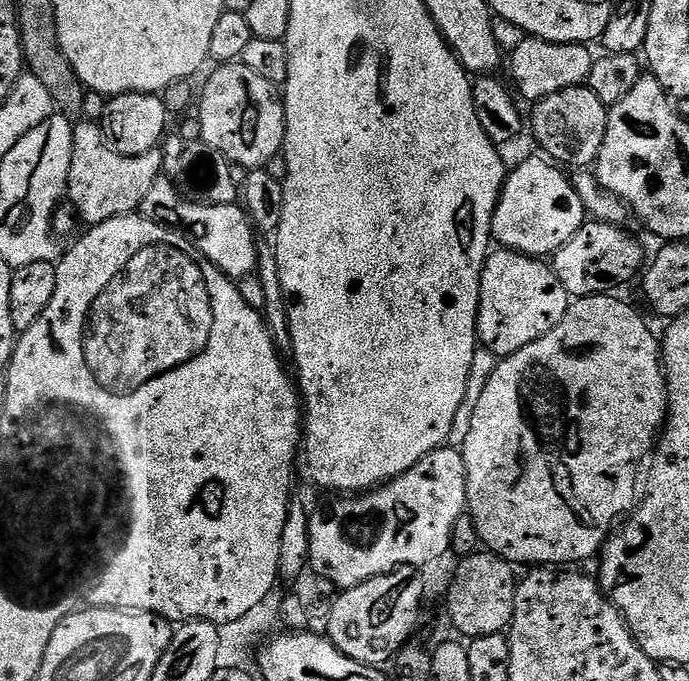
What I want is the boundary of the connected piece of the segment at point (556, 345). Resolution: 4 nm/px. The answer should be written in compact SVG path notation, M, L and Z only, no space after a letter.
M601 294L573 299L562 322L558 322L550 334L538 338L538 342L530 342L530 346L518 350L513 356L503 357L497 363L494 374L490 374L490 382L486 382L486 390L482 390L482 398L478 398L478 406L474 406L474 418L470 418L470 434L466 434L462 449L468 495L466 512L473 518L479 543L484 548L488 547L485 549L491 555L507 560L513 566L580 566L583 560L591 556L599 557L604 545L608 543L610 529L617 522L623 521L637 503L636 467L643 462L644 455L646 460L657 447L664 421L668 419L668 384L664 381L662 344L657 333L655 336L648 329L647 322L626 301L616 298L612 294Z

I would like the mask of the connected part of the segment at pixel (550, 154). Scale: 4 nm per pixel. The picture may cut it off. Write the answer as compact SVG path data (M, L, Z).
M587 86L558 90L558 94L535 101L533 108L536 109L532 120L530 116L530 132L532 128L533 138L540 143L539 151L549 161L571 170L588 170L595 165L602 150L602 138L606 138L609 105L604 104L594 90Z

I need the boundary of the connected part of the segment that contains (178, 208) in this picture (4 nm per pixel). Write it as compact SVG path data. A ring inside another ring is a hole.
M161 178L154 182L150 194L146 194L146 198L140 203L138 212L150 222L171 228L185 236L219 272L233 281L239 282L243 276L255 273L258 236L243 207L236 204L196 204L193 200L185 200L179 187L171 179Z

